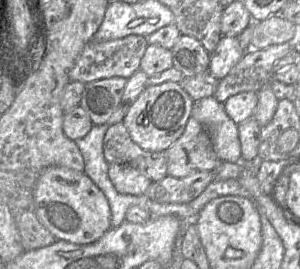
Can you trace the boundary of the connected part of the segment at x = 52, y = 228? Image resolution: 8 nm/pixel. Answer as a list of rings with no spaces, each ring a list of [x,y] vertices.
[[[62,166],[45,168],[35,185],[35,214],[56,240],[87,245],[96,242],[111,228],[111,210],[107,198],[83,172]]]

